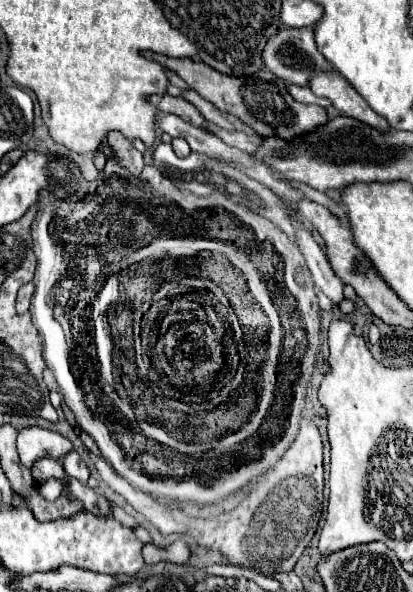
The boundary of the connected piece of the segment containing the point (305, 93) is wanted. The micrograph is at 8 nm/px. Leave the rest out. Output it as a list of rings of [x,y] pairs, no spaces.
[[[287,86],[289,88],[289,94],[295,98],[295,100],[301,100],[305,104],[319,104],[323,108],[329,108],[331,102],[327,98],[319,98],[315,96],[307,86]]]

